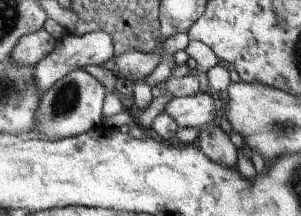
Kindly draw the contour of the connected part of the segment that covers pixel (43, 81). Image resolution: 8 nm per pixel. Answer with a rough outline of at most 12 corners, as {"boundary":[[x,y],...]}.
{"boundary":[[63,32],[33,70],[43,94],[59,78],[115,55],[108,32]]}

